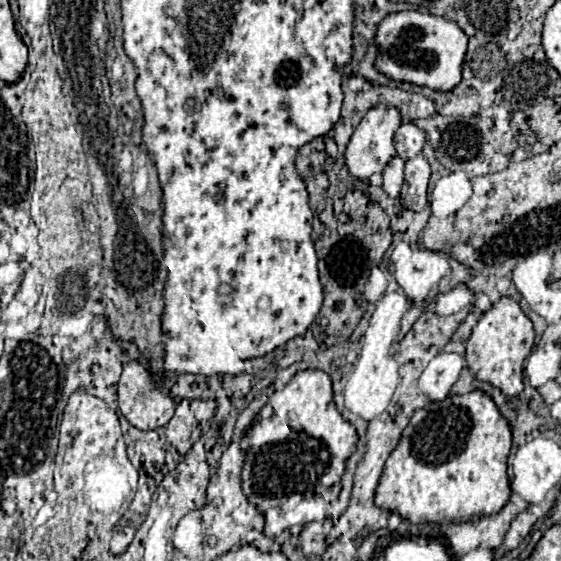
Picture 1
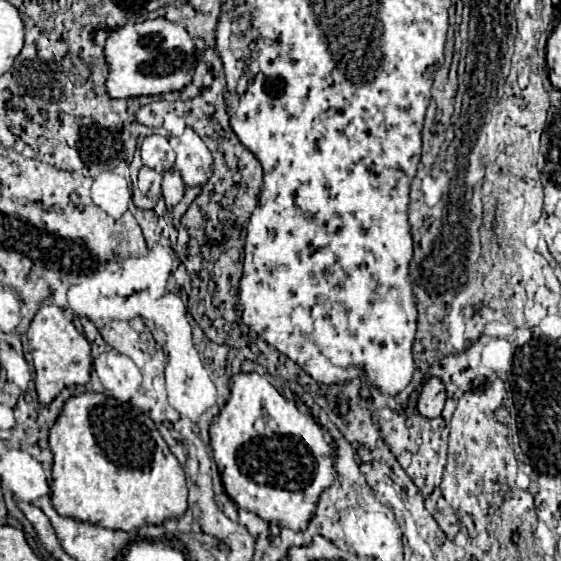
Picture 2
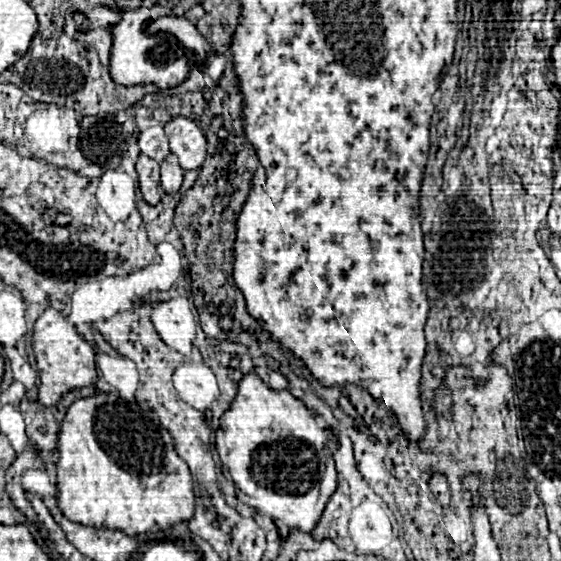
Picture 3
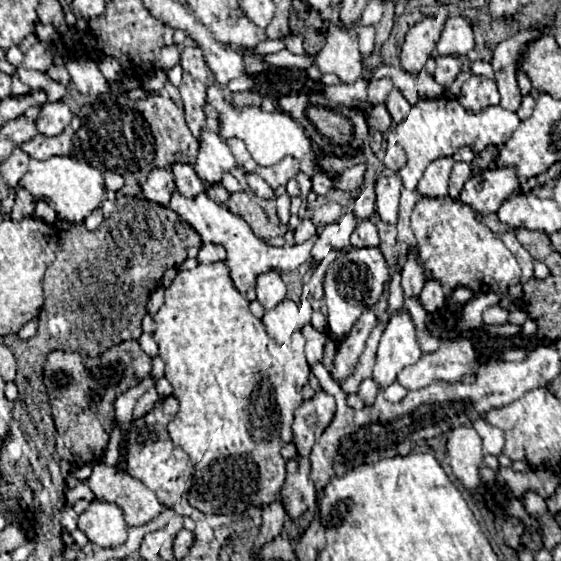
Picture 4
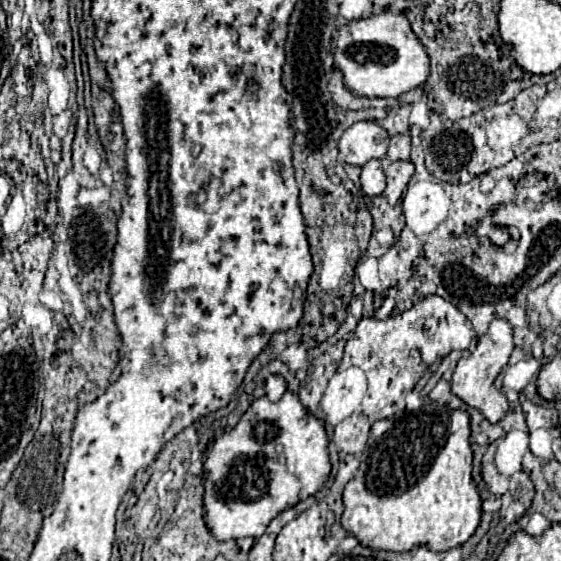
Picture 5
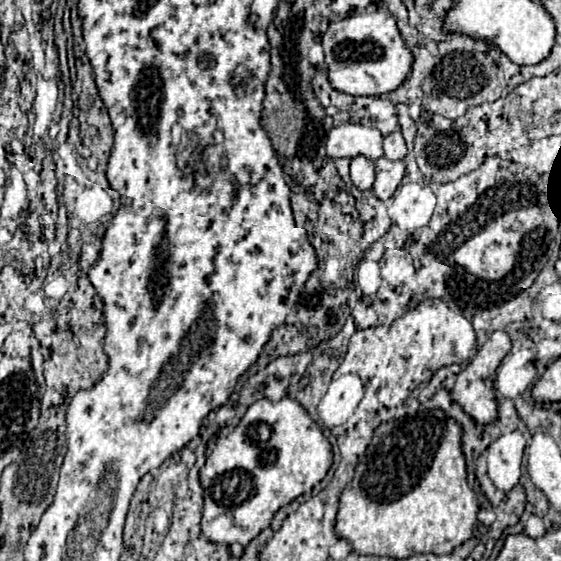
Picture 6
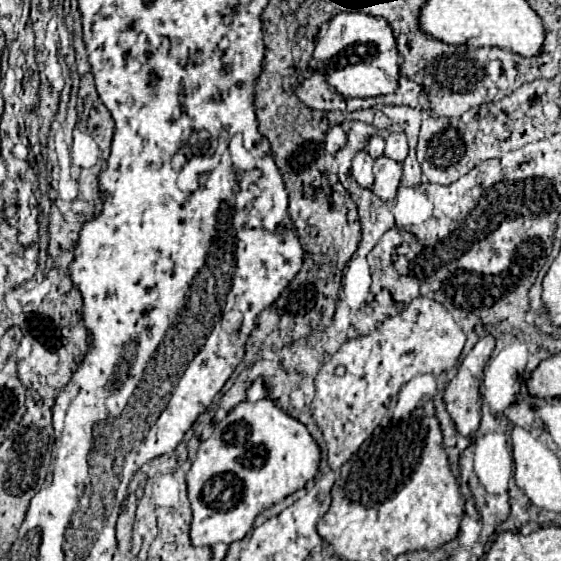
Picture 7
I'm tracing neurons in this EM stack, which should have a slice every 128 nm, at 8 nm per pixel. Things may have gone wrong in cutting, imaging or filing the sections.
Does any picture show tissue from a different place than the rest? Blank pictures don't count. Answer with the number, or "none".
4

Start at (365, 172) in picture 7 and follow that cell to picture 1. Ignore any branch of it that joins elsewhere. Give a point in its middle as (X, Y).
(394, 174)

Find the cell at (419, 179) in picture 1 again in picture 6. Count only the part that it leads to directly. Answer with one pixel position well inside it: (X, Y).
(390, 175)

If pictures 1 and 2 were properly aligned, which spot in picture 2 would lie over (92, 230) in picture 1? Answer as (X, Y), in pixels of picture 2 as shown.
(474, 229)

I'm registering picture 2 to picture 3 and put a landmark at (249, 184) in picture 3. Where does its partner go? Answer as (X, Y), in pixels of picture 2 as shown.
(256, 196)

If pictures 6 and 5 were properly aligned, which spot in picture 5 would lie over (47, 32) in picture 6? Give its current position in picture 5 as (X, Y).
(52, 33)

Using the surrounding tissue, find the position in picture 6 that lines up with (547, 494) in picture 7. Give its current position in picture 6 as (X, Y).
(552, 495)

